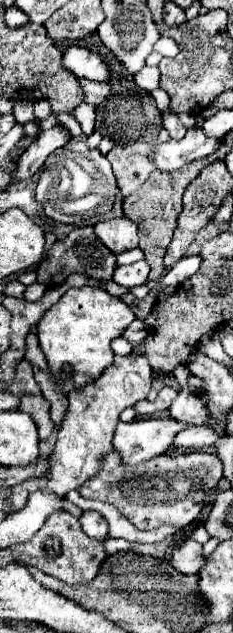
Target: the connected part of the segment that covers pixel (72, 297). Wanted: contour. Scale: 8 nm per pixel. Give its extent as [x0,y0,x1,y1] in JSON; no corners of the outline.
[37,285,133,397]

